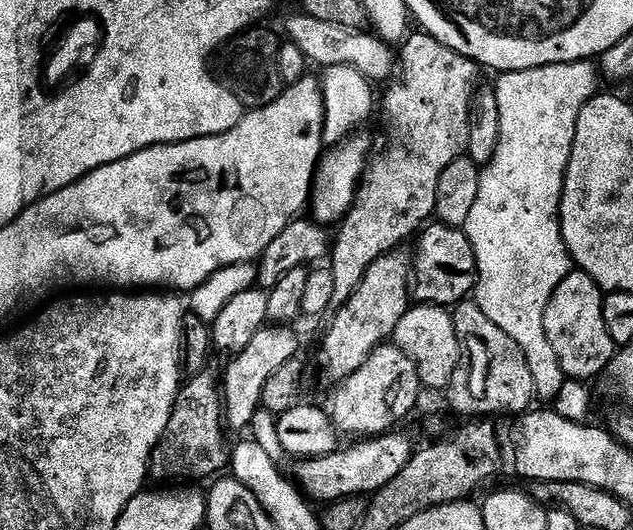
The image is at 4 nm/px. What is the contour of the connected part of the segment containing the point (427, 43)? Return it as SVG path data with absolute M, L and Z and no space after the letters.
M408 34L403 40L401 70L390 80L383 95L387 151L381 152L379 159L372 158L363 172L355 205L338 224L339 236L334 236L329 251L333 275L331 306L335 309L344 307L353 297L373 261L402 248L411 234L422 232L435 214L441 173L453 161L464 158L467 150L471 100L481 83L481 68L475 60L441 45L431 35L418 34Z

